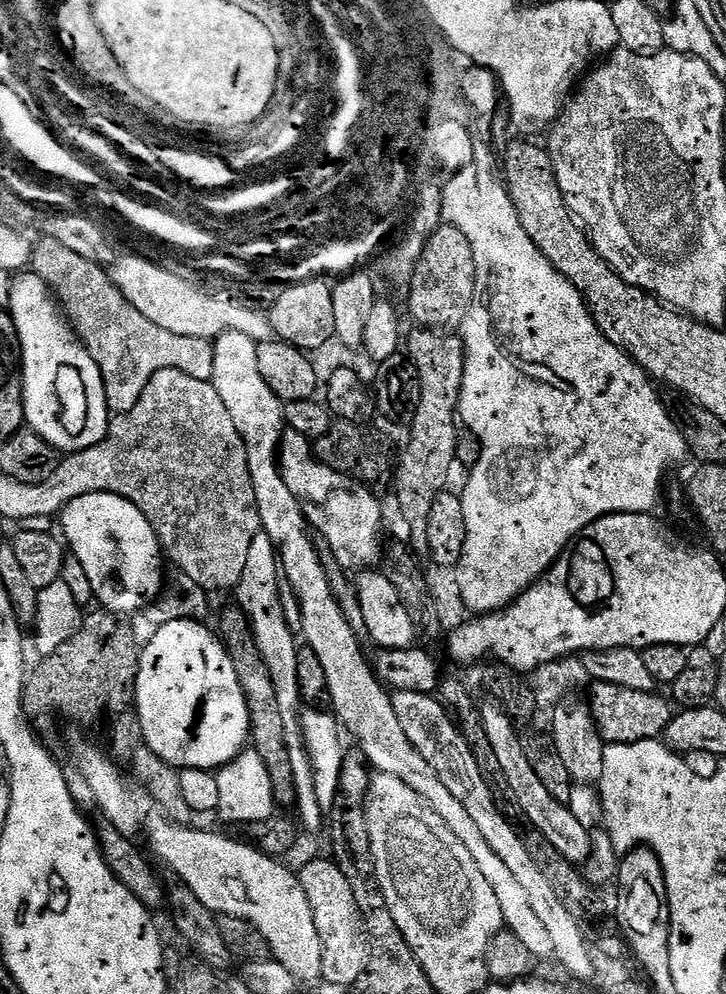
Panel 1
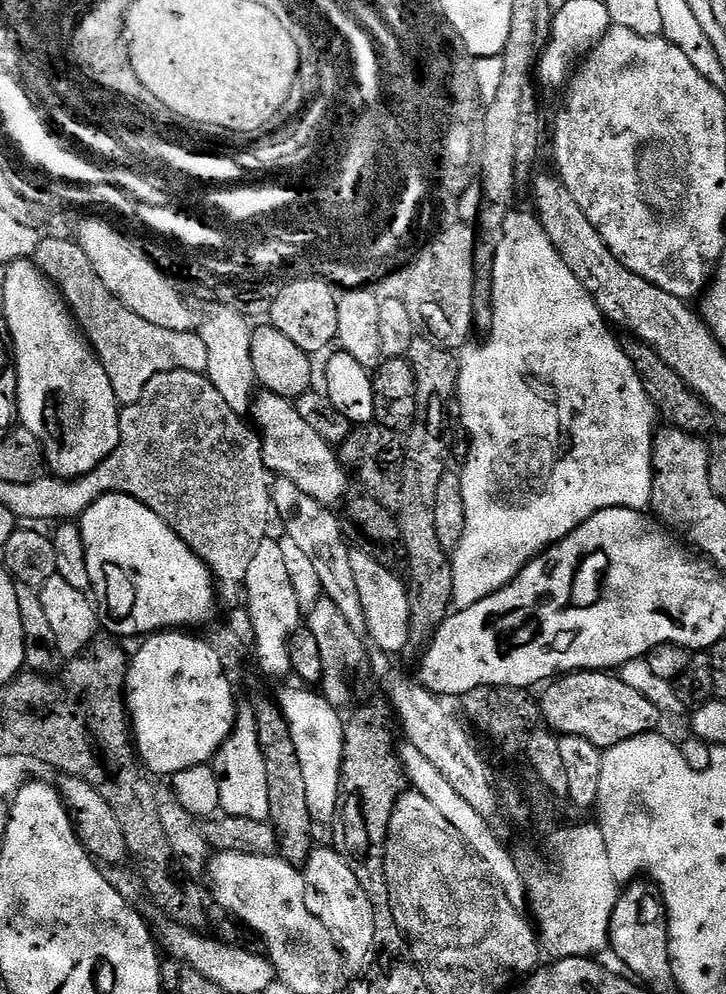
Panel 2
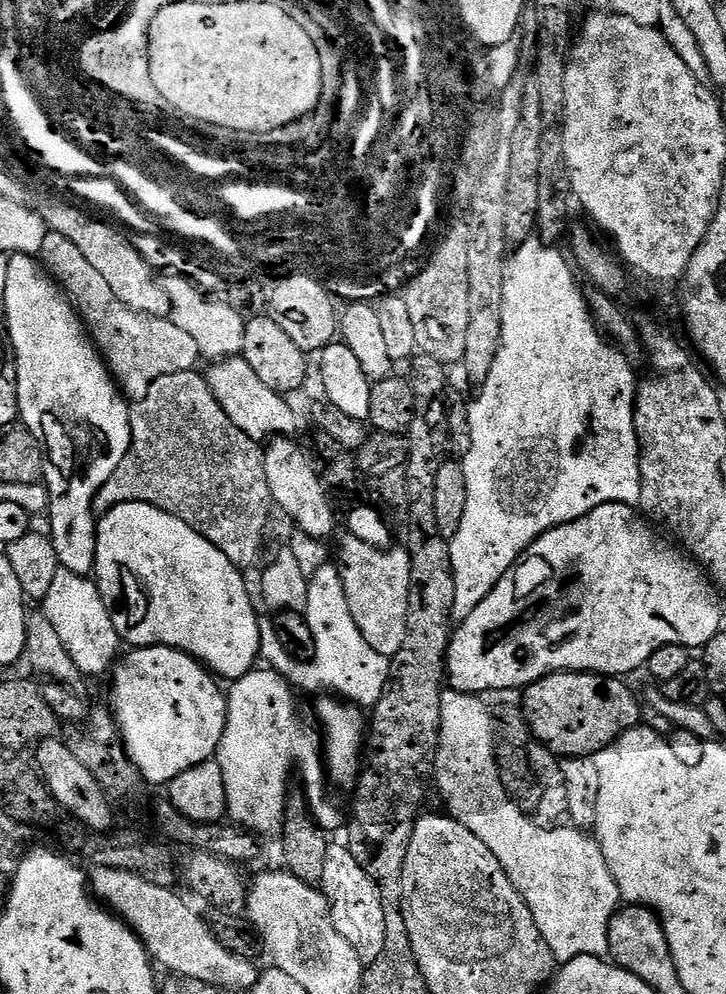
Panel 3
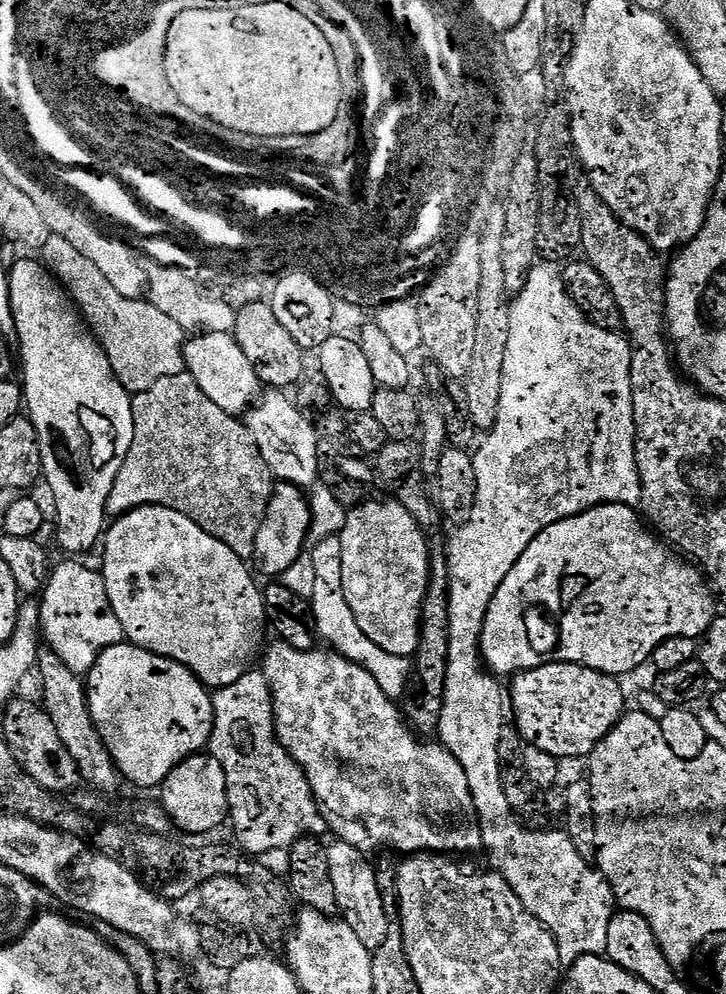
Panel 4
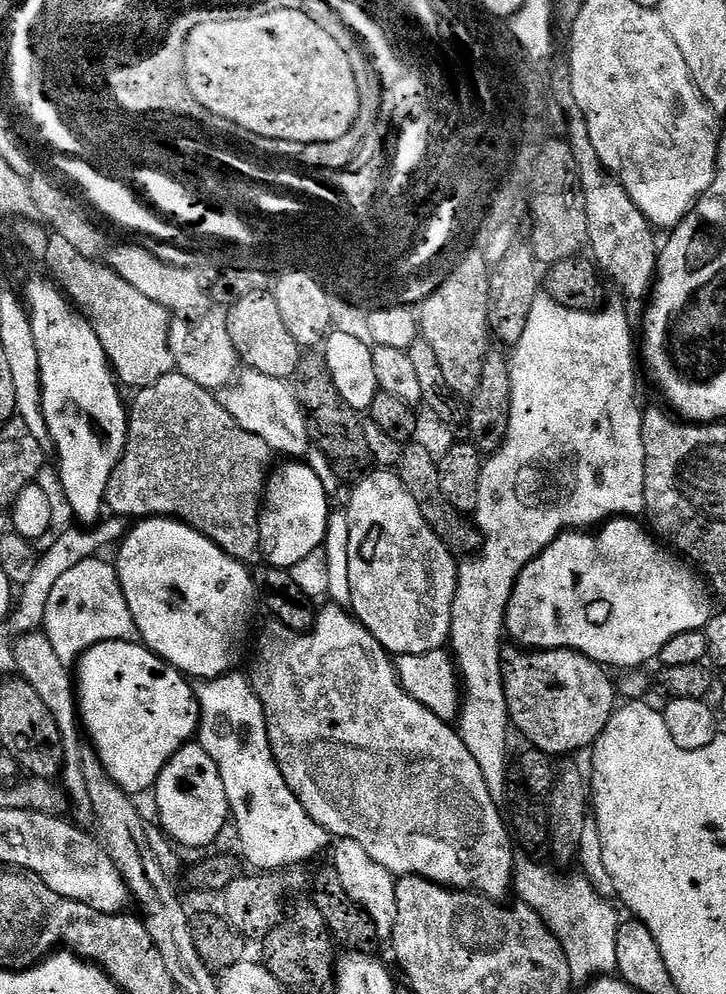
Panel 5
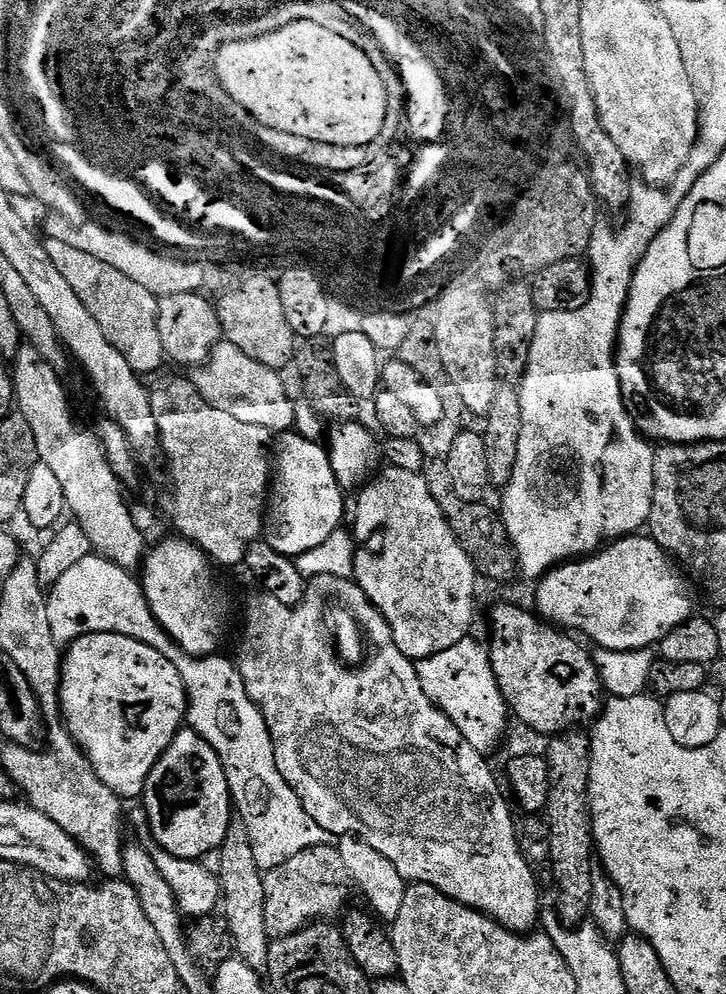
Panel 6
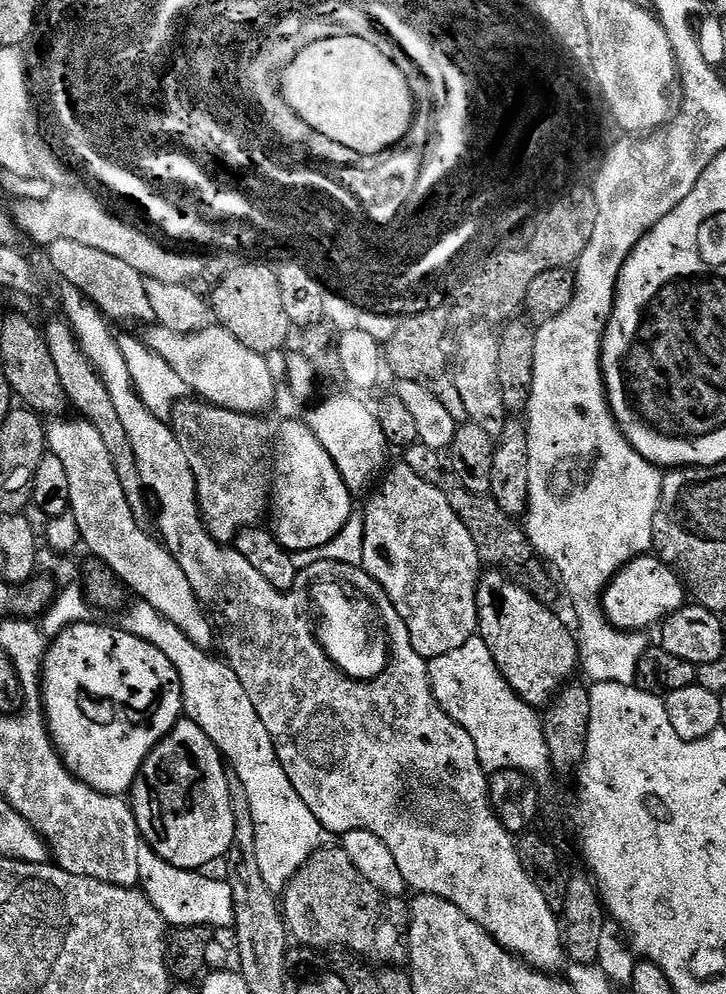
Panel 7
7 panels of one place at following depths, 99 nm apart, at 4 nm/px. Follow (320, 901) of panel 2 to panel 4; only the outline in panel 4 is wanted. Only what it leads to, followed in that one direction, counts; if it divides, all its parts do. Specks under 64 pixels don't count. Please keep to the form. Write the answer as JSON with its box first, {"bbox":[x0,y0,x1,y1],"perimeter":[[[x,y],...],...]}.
{"bbox":[327,840,390,950],"perimeter":[[[336,840],[327,845],[330,862],[330,882],[334,882],[334,894],[338,894],[339,911],[348,912],[346,923],[358,934],[362,946],[370,950],[378,949],[386,942],[390,917],[384,905],[384,896],[380,893],[380,884],[376,881],[376,872],[365,853],[359,852],[345,840]]]}

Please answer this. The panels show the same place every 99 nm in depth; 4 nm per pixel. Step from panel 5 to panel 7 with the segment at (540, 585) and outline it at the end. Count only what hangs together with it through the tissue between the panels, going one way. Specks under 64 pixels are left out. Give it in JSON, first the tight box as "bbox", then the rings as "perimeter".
{"bbox":[603,554,686,632],"perimeter":[[[652,554],[631,560],[605,588],[603,594],[605,615],[613,627],[624,632],[643,632],[651,629],[673,612],[683,608],[685,603],[686,588],[680,577],[663,560]]]}

